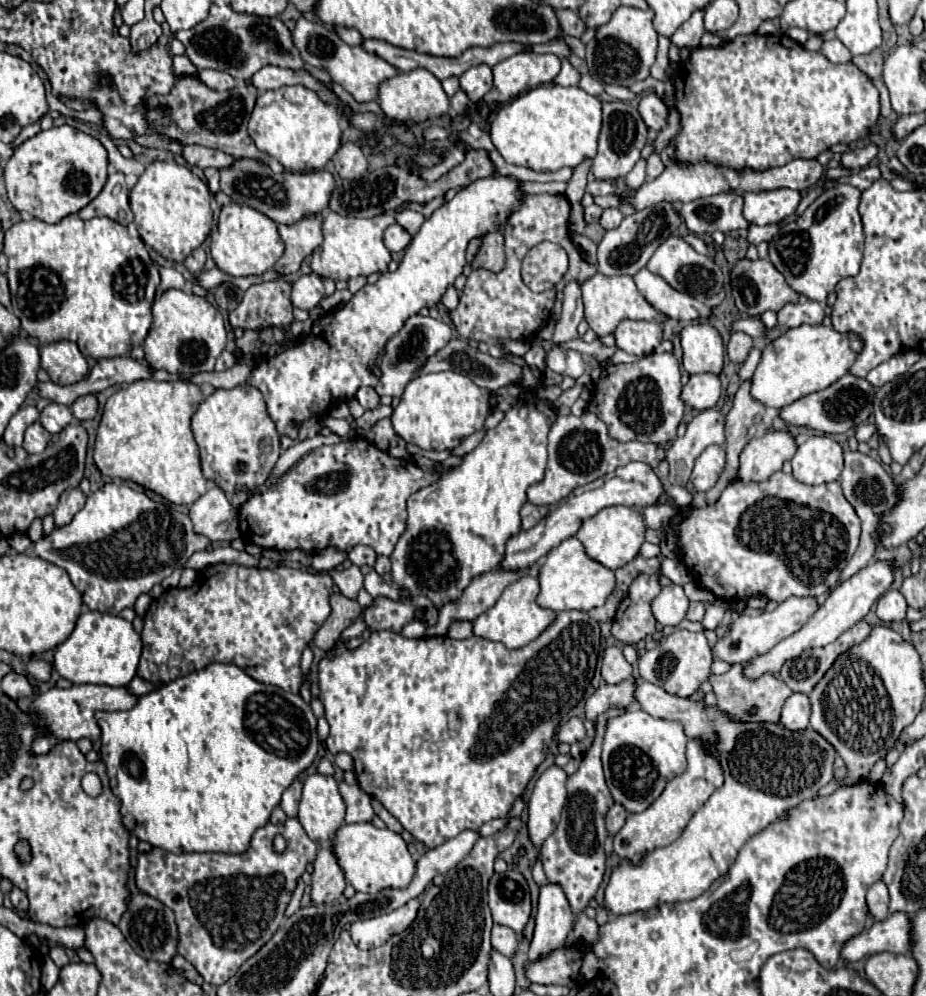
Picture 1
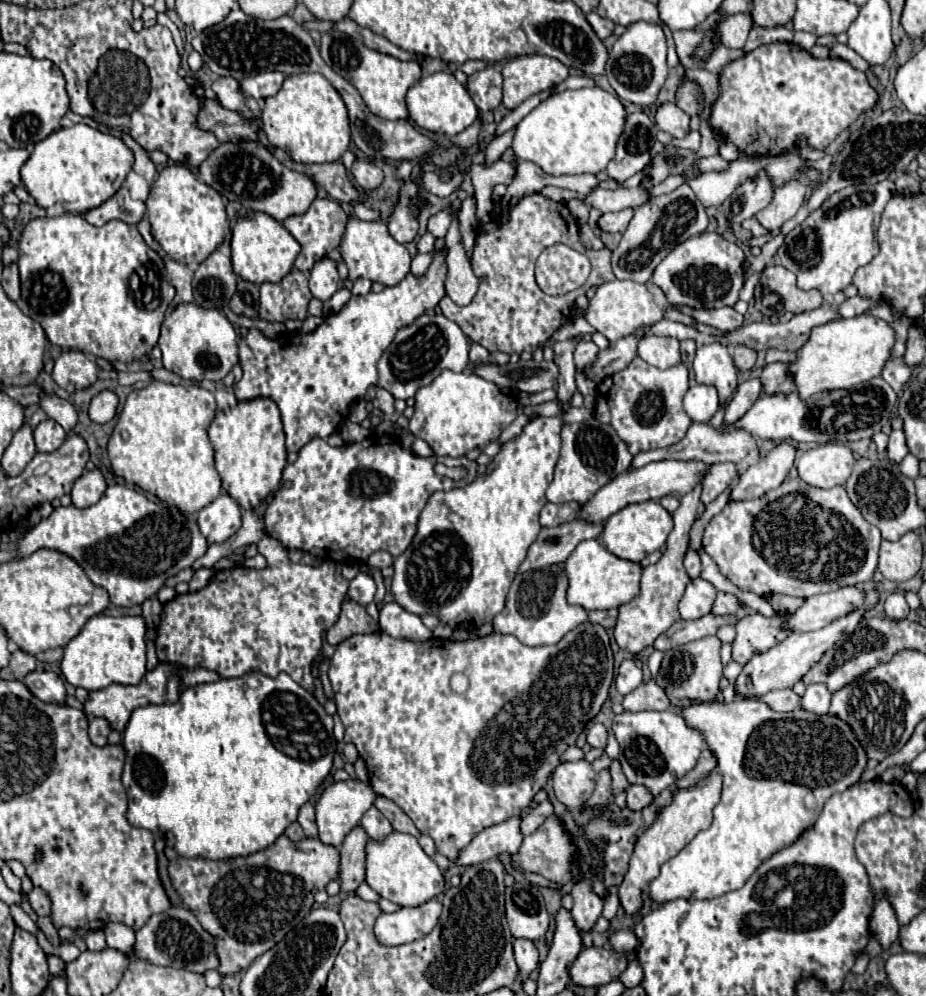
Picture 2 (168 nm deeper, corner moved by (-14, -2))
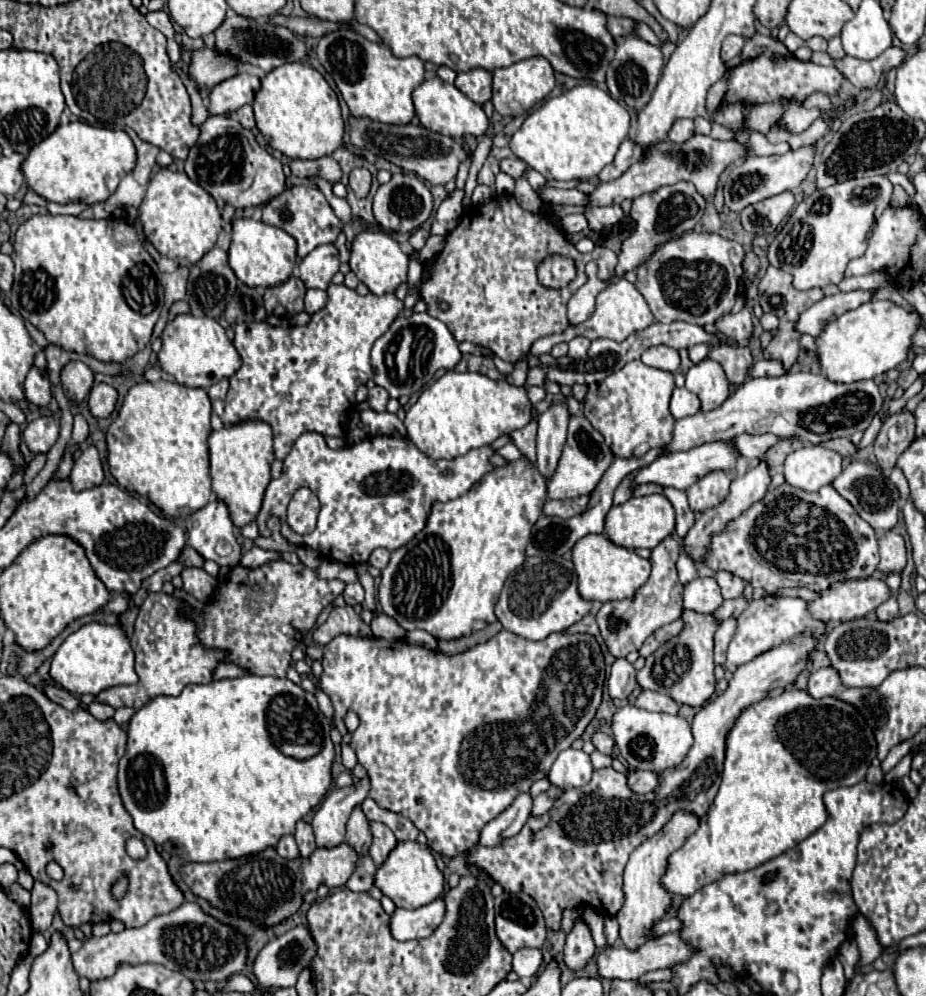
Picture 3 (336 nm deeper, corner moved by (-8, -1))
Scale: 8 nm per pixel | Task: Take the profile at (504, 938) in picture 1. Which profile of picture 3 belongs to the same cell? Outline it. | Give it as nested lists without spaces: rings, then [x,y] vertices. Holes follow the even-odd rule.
[[[522,948],[522,950],[514,952],[512,970],[520,978],[532,978],[538,972],[540,964],[542,964],[542,954],[536,948]]]

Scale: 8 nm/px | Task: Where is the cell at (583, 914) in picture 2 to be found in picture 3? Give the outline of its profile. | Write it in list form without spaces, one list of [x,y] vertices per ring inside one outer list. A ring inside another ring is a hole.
[[[576,920],[574,928],[566,936],[566,946],[564,946],[564,962],[568,968],[578,970],[584,968],[586,962],[594,956],[594,942],[590,936],[590,928],[586,926],[584,920]]]

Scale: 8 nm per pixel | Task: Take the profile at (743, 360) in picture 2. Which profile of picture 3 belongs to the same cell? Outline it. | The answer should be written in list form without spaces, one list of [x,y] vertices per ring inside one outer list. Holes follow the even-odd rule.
[[[720,346],[710,350],[708,358],[722,364],[726,378],[732,384],[742,384],[748,376],[748,370],[752,366],[752,356],[748,348],[732,348],[732,346]]]

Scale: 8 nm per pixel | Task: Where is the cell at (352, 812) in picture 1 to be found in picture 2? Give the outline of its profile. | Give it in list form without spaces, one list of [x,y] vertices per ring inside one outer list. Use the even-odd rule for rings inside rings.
[[[370,807],[370,809],[364,813],[360,825],[364,827],[364,831],[368,833],[368,837],[370,837],[372,841],[384,841],[384,839],[394,831],[392,825],[390,825],[390,821],[388,821],[376,807]]]

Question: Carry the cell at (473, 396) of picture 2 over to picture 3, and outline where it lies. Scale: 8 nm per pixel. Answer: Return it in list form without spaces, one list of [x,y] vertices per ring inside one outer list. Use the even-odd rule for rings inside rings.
[[[446,372],[428,386],[416,404],[406,412],[404,426],[408,438],[428,458],[452,460],[472,448],[488,446],[496,438],[524,428],[532,420],[532,402],[524,386],[512,386],[506,380],[490,380],[476,372]]]

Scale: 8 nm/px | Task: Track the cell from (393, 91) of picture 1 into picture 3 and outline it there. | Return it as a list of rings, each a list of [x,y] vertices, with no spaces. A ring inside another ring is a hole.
[[[426,78],[414,92],[412,102],[416,108],[416,116],[420,118],[420,124],[428,130],[434,130],[438,134],[450,136],[450,138],[464,138],[464,136],[482,136],[488,128],[488,118],[484,110],[474,104],[468,96],[464,96],[454,84],[444,82],[442,78]]]

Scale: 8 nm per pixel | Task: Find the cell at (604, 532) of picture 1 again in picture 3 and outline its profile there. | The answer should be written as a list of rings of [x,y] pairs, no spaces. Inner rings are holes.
[[[662,494],[652,496],[632,496],[628,502],[620,506],[612,506],[606,514],[604,534],[610,542],[622,548],[656,548],[666,536],[674,532],[674,508],[670,500]]]

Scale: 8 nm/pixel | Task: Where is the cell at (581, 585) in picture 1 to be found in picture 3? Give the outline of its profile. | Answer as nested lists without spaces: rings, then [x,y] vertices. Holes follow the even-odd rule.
[[[588,534],[580,538],[572,548],[574,572],[578,576],[578,592],[590,602],[612,602],[626,600],[636,594],[636,590],[650,576],[650,562],[640,558],[636,552],[612,544],[604,534]]]

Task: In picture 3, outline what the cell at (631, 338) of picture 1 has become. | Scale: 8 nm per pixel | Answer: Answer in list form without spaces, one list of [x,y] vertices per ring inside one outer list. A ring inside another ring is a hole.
[[[660,344],[660,346],[650,346],[648,350],[644,350],[642,362],[646,366],[652,366],[652,368],[660,368],[660,370],[666,370],[666,372],[676,372],[678,366],[680,366],[680,356],[674,348]]]

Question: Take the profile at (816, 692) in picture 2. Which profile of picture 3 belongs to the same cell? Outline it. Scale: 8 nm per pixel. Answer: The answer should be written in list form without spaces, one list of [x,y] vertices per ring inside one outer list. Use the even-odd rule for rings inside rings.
[[[818,668],[810,674],[806,692],[812,698],[824,698],[824,696],[838,696],[845,689],[838,674],[832,668]]]

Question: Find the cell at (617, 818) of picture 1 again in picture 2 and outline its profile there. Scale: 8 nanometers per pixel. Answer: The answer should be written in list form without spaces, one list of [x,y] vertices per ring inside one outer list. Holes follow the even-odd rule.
[[[630,785],[626,793],[628,793],[626,805],[632,807],[632,811],[642,811],[652,801],[652,793],[644,785]]]

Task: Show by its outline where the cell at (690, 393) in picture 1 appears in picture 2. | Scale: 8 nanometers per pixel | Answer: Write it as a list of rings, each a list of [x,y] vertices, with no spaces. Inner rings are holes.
[[[694,385],[684,395],[684,411],[692,421],[708,423],[712,415],[718,411],[718,395],[714,387],[708,385]]]

